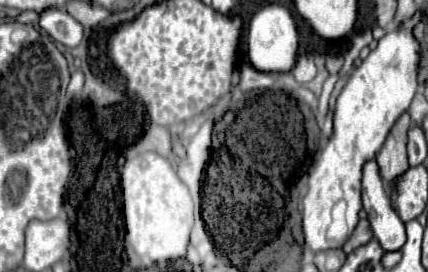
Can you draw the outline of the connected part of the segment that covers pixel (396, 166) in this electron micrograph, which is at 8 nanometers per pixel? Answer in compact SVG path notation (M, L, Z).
M402 114L398 122L392 126L380 154L376 156L376 162L380 166L384 182L390 186L396 176L400 176L408 168L406 158L406 132L410 128L410 116Z

